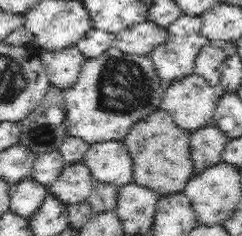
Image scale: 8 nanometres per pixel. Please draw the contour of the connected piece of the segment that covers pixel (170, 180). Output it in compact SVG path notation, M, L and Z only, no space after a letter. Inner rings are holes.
M161 107L131 125L127 137L122 141L133 159L132 177L135 183L154 189L161 195L184 191L187 182L193 177L187 139L189 131L181 129L169 112Z

